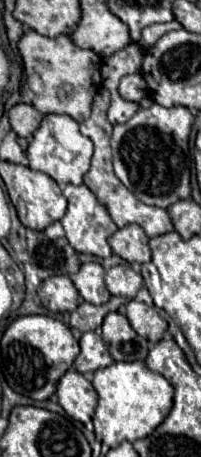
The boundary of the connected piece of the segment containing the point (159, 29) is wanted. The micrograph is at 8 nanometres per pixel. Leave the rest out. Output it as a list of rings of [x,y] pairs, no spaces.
[[[176,20],[166,22],[166,24],[150,24],[150,26],[144,28],[144,32],[140,34],[138,44],[140,44],[144,50],[148,50],[152,44],[156,44],[156,40],[160,40],[160,36],[164,36],[164,34],[170,32],[170,30],[180,30],[180,28],[182,28],[182,26],[180,26]]]

